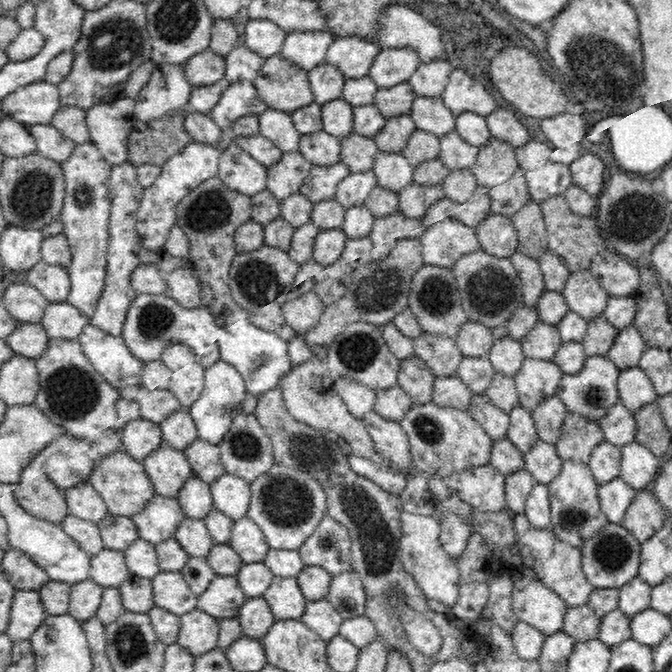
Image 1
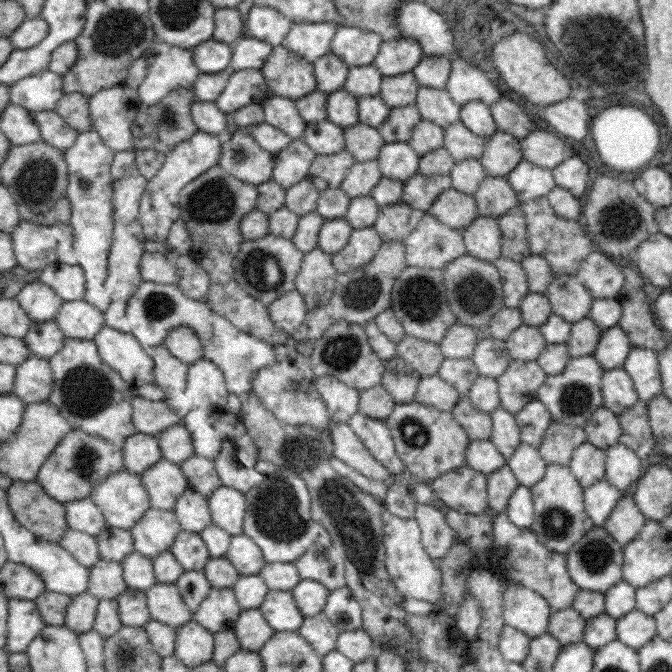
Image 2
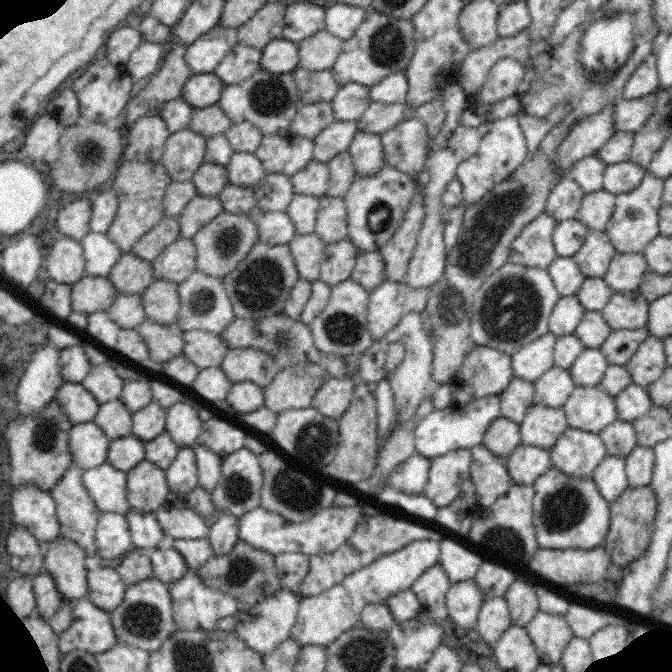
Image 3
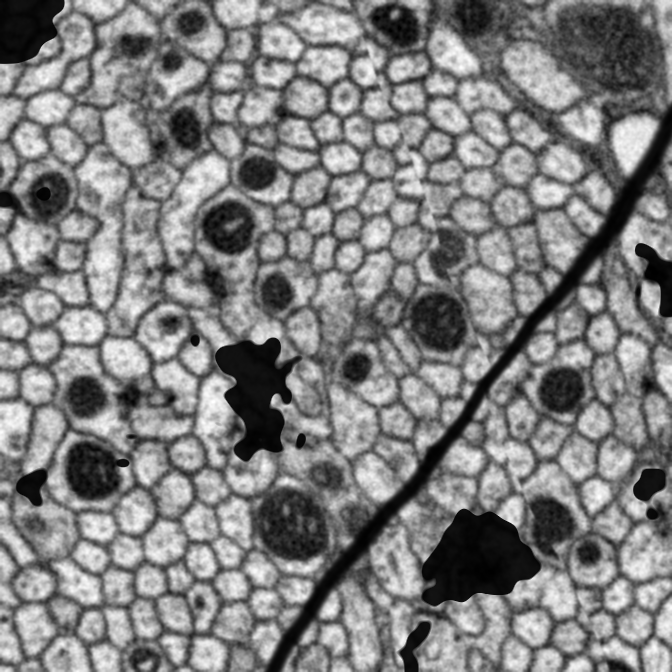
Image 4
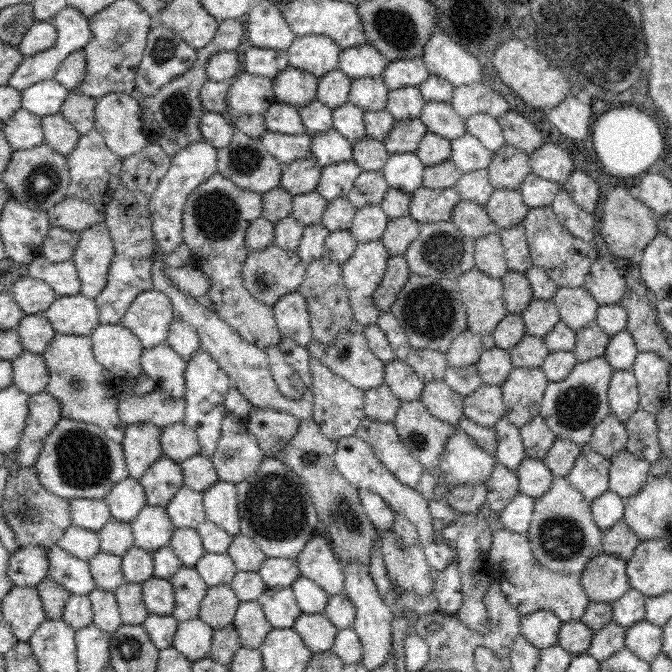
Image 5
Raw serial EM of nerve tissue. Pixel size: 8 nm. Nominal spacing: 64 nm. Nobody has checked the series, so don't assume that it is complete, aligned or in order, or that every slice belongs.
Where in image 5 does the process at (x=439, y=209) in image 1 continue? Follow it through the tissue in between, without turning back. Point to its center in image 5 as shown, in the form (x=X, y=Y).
(x=474, y=219)

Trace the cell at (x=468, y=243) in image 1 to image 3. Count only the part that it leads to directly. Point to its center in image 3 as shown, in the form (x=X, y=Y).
(x=204, y=303)

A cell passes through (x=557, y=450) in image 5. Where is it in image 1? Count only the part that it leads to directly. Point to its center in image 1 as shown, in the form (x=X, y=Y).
(x=578, y=435)

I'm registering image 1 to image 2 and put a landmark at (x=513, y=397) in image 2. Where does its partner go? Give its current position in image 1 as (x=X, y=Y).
(x=529, y=396)

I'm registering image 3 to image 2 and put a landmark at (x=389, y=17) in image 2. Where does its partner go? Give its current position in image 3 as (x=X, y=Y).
(x=43, y=432)

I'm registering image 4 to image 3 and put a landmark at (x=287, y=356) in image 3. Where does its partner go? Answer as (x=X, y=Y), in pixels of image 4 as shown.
(x=362, y=309)

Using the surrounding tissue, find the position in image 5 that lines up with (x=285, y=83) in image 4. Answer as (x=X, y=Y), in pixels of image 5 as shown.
(x=275, y=71)

